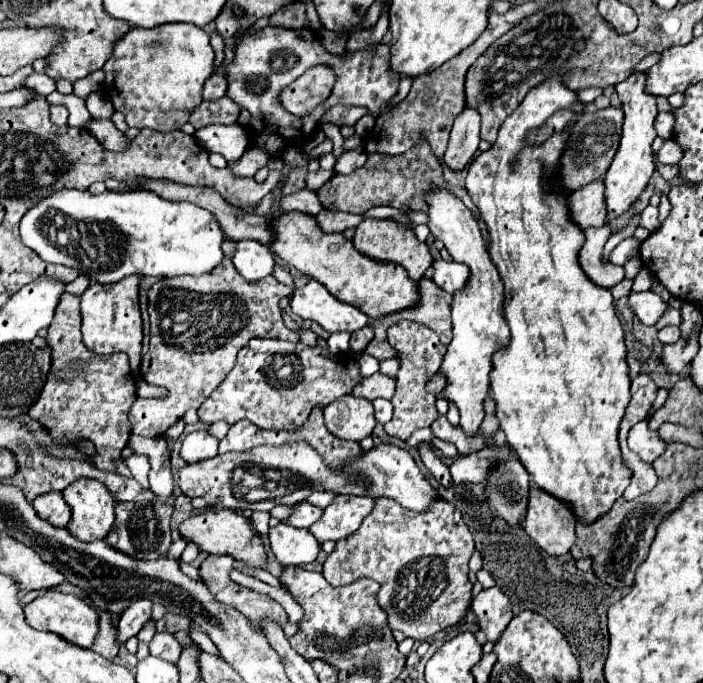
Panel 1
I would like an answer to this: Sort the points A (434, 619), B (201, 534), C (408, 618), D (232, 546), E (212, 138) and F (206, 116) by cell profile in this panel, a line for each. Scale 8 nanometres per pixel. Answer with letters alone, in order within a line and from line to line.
A C
B D
E
F

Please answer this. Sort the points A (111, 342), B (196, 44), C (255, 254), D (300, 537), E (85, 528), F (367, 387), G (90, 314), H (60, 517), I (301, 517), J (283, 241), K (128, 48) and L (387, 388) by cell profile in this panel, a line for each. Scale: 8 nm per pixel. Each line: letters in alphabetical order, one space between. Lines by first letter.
A G
B K
C
D
E
F L
H
I
J

